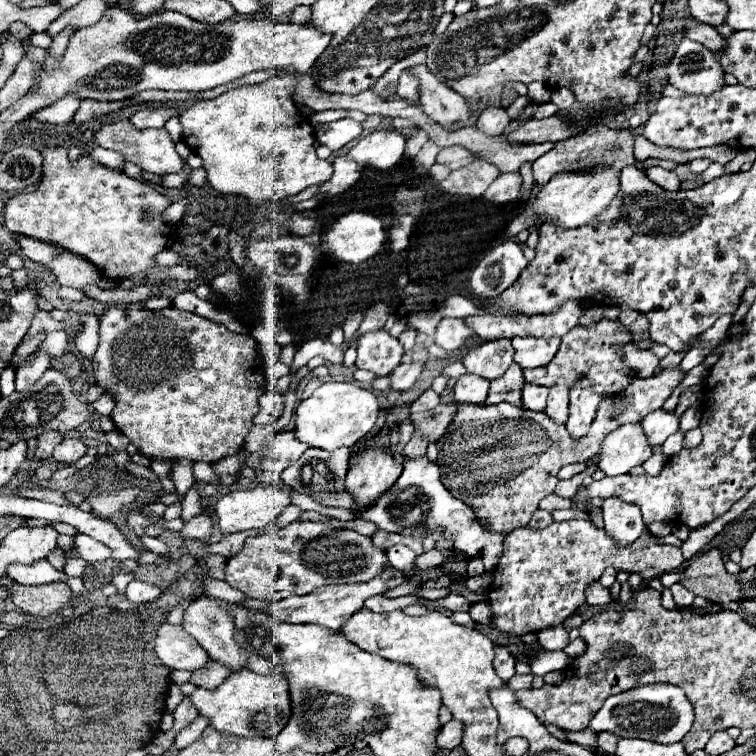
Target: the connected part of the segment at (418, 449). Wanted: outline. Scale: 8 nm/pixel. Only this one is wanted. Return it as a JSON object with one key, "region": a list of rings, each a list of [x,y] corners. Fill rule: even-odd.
{"region":[[[416,432],[402,452],[406,458],[420,458],[420,456],[426,456],[426,446],[428,446],[428,440]]]}

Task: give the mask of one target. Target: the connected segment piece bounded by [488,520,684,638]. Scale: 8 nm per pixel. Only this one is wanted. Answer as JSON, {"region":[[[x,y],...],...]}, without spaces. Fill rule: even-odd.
{"region":[[[590,520],[552,522],[546,528],[514,528],[506,536],[502,558],[494,568],[494,582],[488,592],[488,602],[492,606],[490,624],[518,638],[538,634],[544,628],[562,624],[574,614],[576,608],[586,602],[586,586],[598,580],[608,566],[638,572],[642,578],[658,578],[664,572],[678,570],[682,564],[680,548],[656,542],[648,530],[644,530],[632,546],[620,548]]]}

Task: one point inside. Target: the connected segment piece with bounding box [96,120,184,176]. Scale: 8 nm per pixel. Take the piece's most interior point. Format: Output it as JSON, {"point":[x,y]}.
{"point":[153,150]}

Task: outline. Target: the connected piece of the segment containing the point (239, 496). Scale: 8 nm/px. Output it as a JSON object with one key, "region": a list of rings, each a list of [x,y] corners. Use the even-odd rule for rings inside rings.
{"region":[[[276,484],[230,492],[216,502],[218,528],[222,536],[250,528],[264,528],[272,524],[288,504],[290,498],[286,490]]]}

